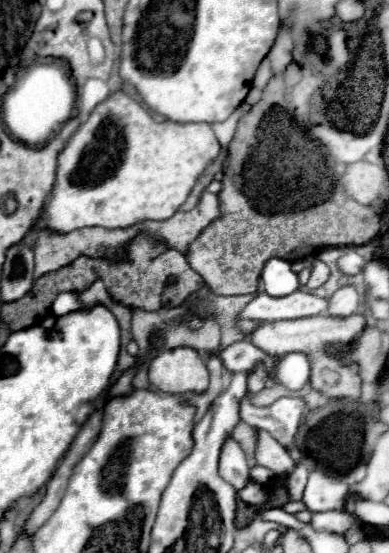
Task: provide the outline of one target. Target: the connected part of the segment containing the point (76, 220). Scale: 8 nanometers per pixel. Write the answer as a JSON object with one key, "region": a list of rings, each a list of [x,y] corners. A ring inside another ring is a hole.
{"region":[[[124,90],[112,92],[100,102],[90,118],[78,126],[58,154],[56,184],[48,194],[40,216],[34,220],[32,230],[68,234],[84,226],[124,228],[142,220],[166,220],[188,198],[198,176],[218,156],[220,144],[209,122],[156,122],[146,108],[142,108]]]}

